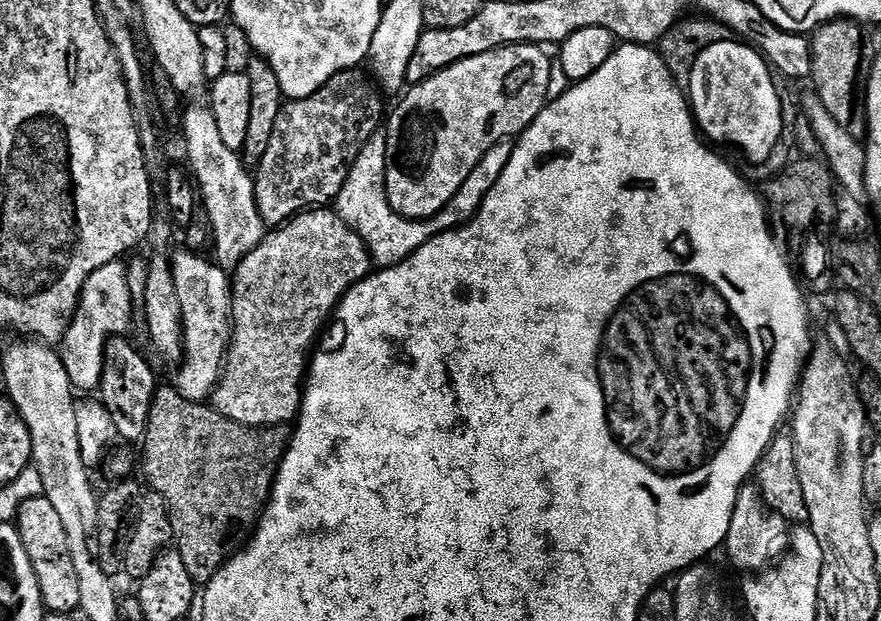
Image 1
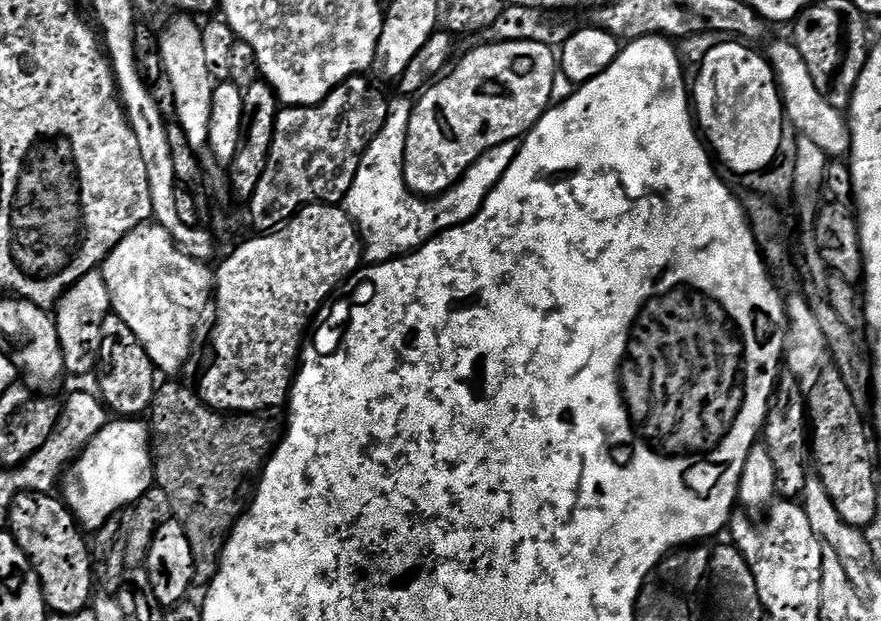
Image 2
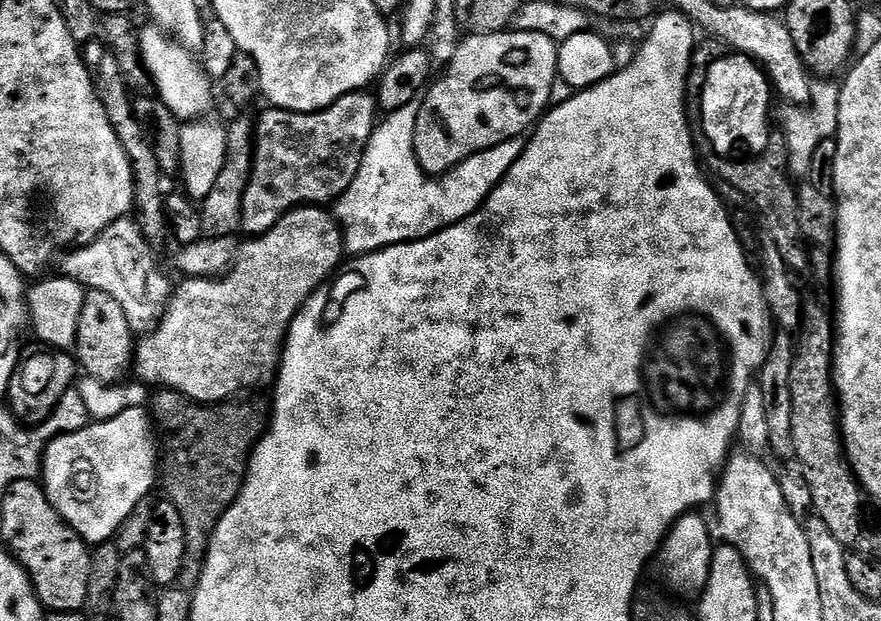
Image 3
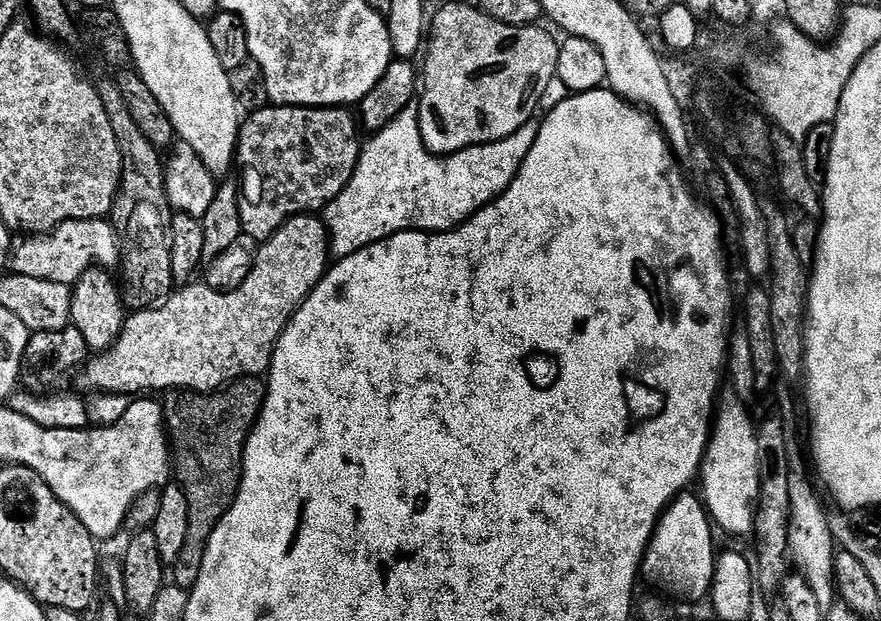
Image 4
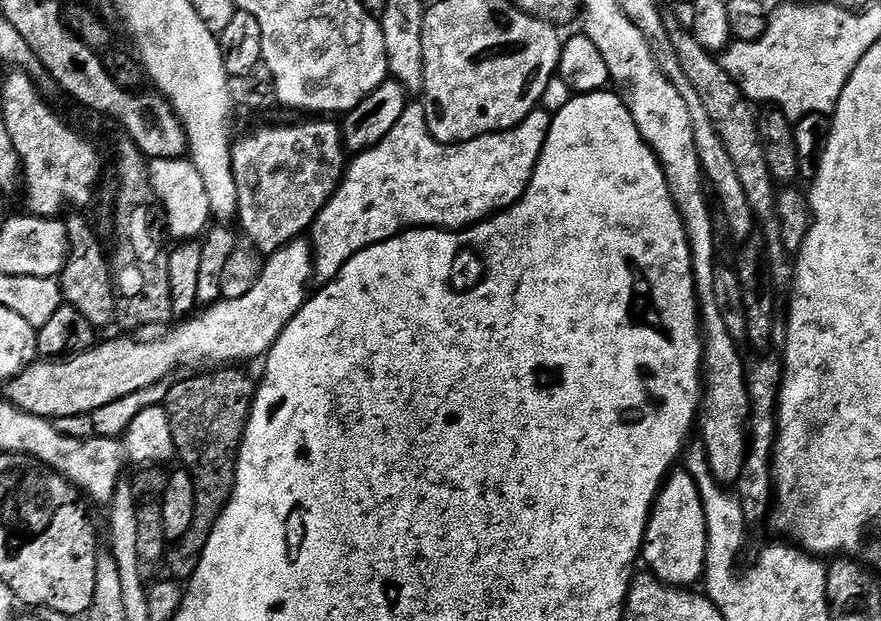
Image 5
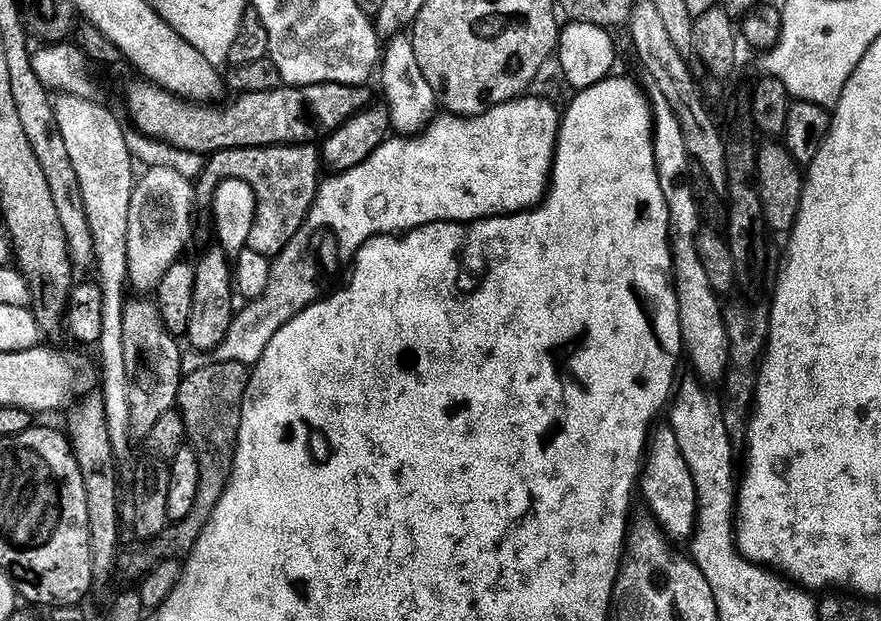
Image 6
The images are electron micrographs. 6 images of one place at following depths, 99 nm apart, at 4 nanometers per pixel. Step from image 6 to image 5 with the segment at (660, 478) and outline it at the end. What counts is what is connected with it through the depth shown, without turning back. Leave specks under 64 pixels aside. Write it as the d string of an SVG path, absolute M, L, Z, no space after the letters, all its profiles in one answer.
M677 469L665 480L649 516L641 549L643 563L646 562L651 575L669 587L693 587L703 579L707 541L705 508L697 482L685 469Z

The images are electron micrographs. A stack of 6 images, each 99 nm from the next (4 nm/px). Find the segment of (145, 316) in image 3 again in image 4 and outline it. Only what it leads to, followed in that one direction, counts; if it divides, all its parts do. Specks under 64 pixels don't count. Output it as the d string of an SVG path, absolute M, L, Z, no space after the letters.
M107 219L71 220L53 232L28 234L15 245L10 268L17 276L38 278L41 282L74 285L91 268L112 270L121 263L122 241Z

